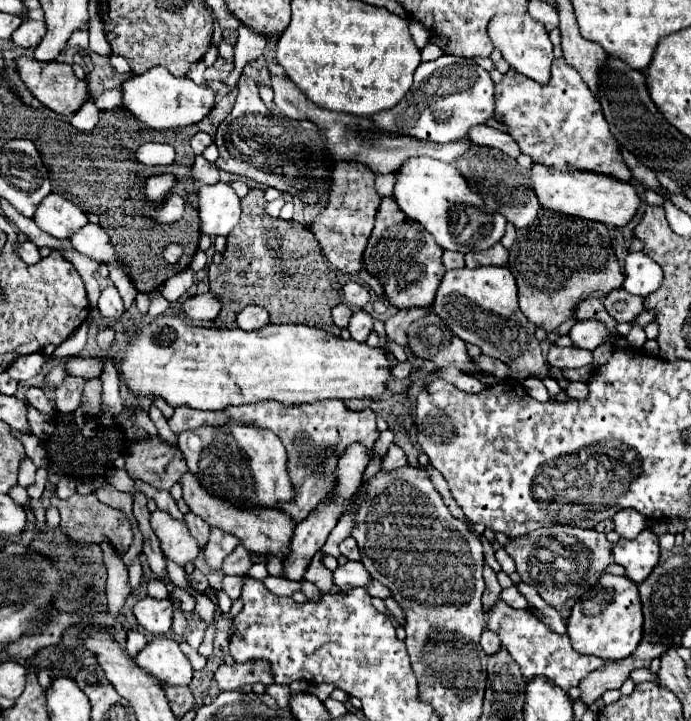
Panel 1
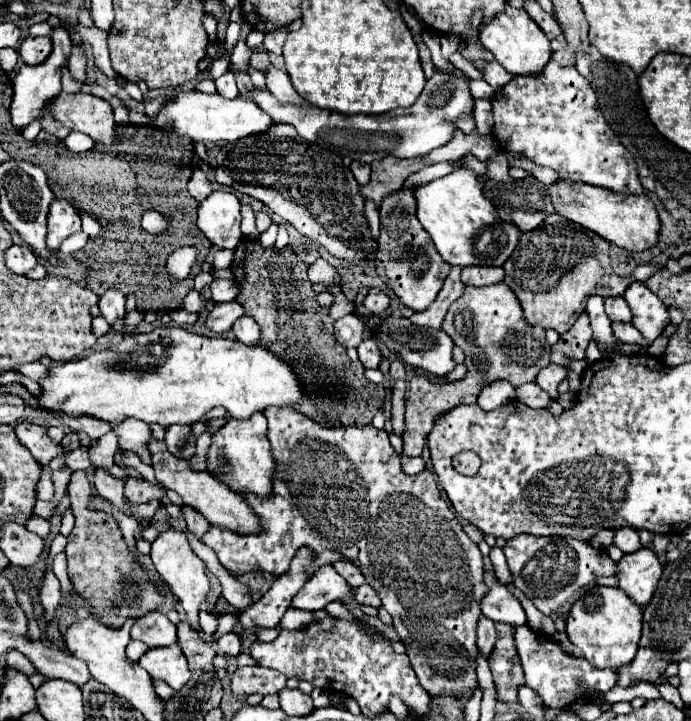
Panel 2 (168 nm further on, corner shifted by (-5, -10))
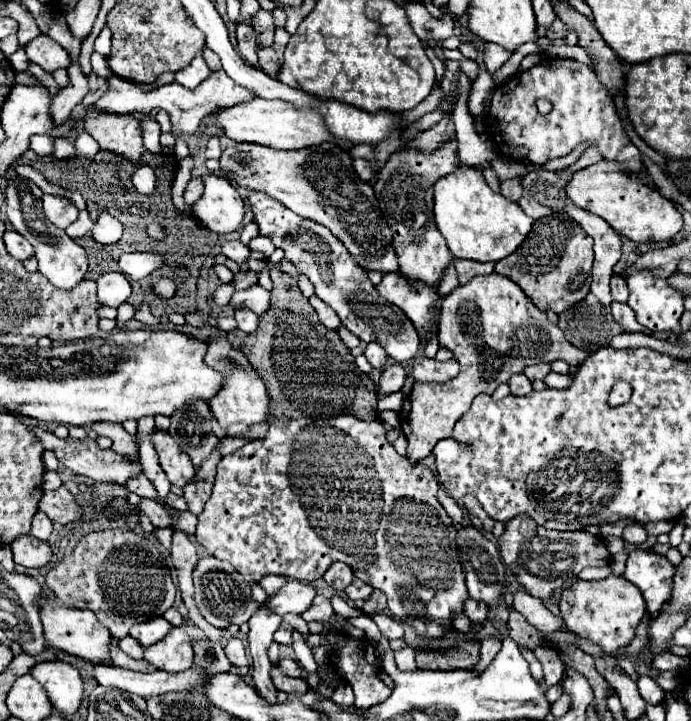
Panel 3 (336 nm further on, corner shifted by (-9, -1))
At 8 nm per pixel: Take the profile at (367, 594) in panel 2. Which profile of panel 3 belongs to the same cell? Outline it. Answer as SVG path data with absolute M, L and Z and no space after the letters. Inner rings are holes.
M353 578L353 582L345 588L345 596L351 600L367 600L371 592L373 592L373 588L357 578Z

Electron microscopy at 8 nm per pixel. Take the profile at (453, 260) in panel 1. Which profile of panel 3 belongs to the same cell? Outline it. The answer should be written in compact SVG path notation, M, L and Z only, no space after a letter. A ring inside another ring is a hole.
M399 364L387 366L383 370L381 380L379 380L379 396L387 396L387 394L393 394L393 392L399 392L403 388L405 376L407 374L405 374L403 366L399 366Z

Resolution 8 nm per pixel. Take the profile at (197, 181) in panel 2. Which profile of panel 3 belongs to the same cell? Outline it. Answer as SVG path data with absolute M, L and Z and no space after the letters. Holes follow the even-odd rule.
M191 178L189 184L187 184L187 190L185 190L185 202L189 206L193 206L201 194L203 194L203 182L201 182L201 178Z

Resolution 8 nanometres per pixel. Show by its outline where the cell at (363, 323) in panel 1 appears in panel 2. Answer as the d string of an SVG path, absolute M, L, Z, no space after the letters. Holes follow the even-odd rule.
M373 337L365 339L365 341L357 347L357 351L359 351L359 361L361 361L367 369L375 369L375 367L379 365L381 355L379 355L379 347L377 347L377 343L375 343Z

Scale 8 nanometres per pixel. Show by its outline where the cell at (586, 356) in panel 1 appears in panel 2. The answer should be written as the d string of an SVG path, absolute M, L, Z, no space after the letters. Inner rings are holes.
M551 363L549 367L545 367L545 369L539 373L539 379L537 379L535 383L539 383L539 387L543 387L543 389L553 397L557 385L559 385L563 379L567 379L567 367L561 367L561 365Z

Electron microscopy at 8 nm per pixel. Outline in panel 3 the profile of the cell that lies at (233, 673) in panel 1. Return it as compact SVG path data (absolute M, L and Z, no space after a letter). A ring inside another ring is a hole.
M281 658L279 668L283 670L283 674L287 674L291 678L303 678L303 668L293 658Z

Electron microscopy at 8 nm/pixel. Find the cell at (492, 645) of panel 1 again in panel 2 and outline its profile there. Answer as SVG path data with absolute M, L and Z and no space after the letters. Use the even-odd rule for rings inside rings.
M483 617L479 621L479 627L477 627L477 647L479 647L483 657L489 657L491 651L493 651L493 645L495 645L495 627L493 627L493 621Z

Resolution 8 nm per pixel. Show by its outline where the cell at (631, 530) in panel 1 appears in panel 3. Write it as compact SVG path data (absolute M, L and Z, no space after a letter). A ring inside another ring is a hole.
M639 522L627 524L625 530L623 530L623 540L629 542L631 546L641 546L641 544L647 540L647 530L645 530L645 526L639 524Z

